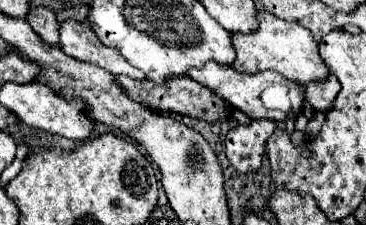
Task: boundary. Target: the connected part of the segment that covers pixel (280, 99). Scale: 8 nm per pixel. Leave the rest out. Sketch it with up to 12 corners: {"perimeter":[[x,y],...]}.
{"perimeter":[[219,64],[189,72],[249,118],[303,112],[305,86]]}

